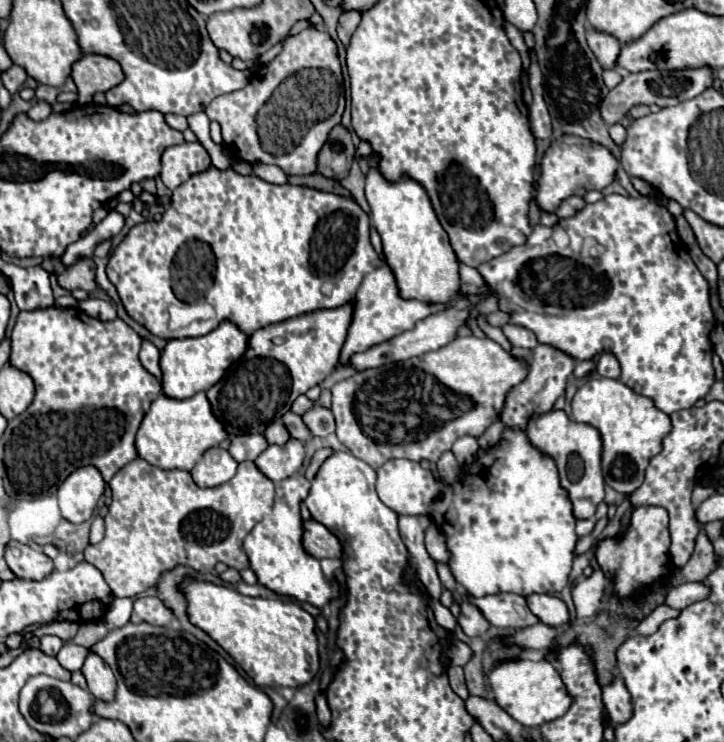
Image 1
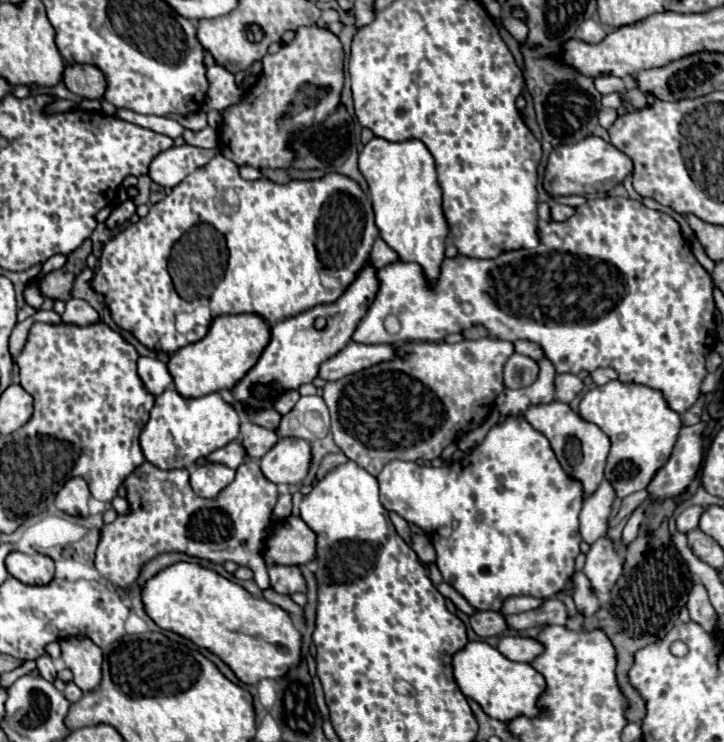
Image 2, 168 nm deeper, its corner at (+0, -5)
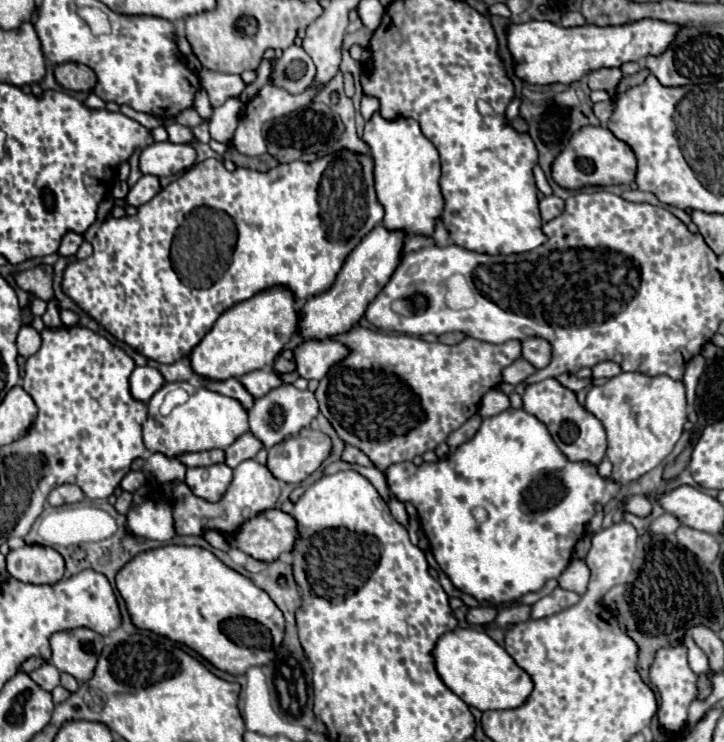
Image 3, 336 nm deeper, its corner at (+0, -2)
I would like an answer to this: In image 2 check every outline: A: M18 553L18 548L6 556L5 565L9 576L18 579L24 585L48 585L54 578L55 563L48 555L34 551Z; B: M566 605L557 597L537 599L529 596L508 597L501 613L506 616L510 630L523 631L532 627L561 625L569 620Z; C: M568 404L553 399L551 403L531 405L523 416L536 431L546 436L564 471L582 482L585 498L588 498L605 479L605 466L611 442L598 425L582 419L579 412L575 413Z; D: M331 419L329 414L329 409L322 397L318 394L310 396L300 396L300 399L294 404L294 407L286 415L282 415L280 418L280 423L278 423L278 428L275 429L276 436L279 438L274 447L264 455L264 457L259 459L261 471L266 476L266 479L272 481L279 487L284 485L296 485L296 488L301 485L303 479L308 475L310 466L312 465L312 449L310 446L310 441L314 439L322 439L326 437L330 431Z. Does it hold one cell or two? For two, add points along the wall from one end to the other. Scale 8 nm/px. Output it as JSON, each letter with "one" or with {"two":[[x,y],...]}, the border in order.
{"A":"one","B":{"two":[[543,600],[531,610],[512,613],[506,616]]},"C":"one","D":{"two":[[279,438],[298,437],[304,438],[309,442]]}}

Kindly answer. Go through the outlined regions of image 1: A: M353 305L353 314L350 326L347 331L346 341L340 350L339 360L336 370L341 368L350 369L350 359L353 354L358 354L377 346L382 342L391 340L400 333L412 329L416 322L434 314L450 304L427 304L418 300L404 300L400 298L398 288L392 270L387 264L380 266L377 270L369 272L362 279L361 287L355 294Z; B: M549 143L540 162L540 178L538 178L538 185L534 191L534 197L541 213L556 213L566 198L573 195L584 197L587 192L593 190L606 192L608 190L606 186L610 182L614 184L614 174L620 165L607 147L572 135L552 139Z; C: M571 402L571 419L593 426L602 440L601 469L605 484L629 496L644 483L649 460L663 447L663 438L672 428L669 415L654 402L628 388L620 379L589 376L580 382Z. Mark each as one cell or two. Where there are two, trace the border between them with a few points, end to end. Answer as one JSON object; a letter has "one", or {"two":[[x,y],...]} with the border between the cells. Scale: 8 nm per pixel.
{"A":"one","B":"one","C":"one"}

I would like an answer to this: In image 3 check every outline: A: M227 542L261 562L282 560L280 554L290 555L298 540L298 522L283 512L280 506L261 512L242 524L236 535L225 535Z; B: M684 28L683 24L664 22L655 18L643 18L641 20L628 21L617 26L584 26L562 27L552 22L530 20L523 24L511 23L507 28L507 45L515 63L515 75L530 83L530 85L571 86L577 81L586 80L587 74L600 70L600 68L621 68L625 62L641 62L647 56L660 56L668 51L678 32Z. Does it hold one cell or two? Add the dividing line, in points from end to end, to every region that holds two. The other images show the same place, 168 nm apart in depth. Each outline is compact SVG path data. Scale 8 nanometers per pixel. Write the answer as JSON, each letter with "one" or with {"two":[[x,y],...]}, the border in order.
{"A":"one","B":"one"}

